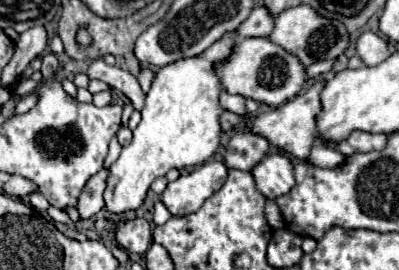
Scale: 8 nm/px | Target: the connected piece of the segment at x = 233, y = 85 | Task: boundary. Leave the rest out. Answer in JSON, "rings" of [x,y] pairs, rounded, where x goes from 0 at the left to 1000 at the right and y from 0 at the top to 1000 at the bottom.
{"rings":[[[652,137],[602,144],[596,167],[581,181],[576,219],[546,241],[541,263],[551,278],[556,322],[571,344],[596,344],[647,381],[667,381],[677,396],[697,396],[712,374],[742,359],[772,293],[767,248],[747,211],[732,211],[732,196],[702,181],[702,167],[682,159],[677,144],[652,144]]]}

